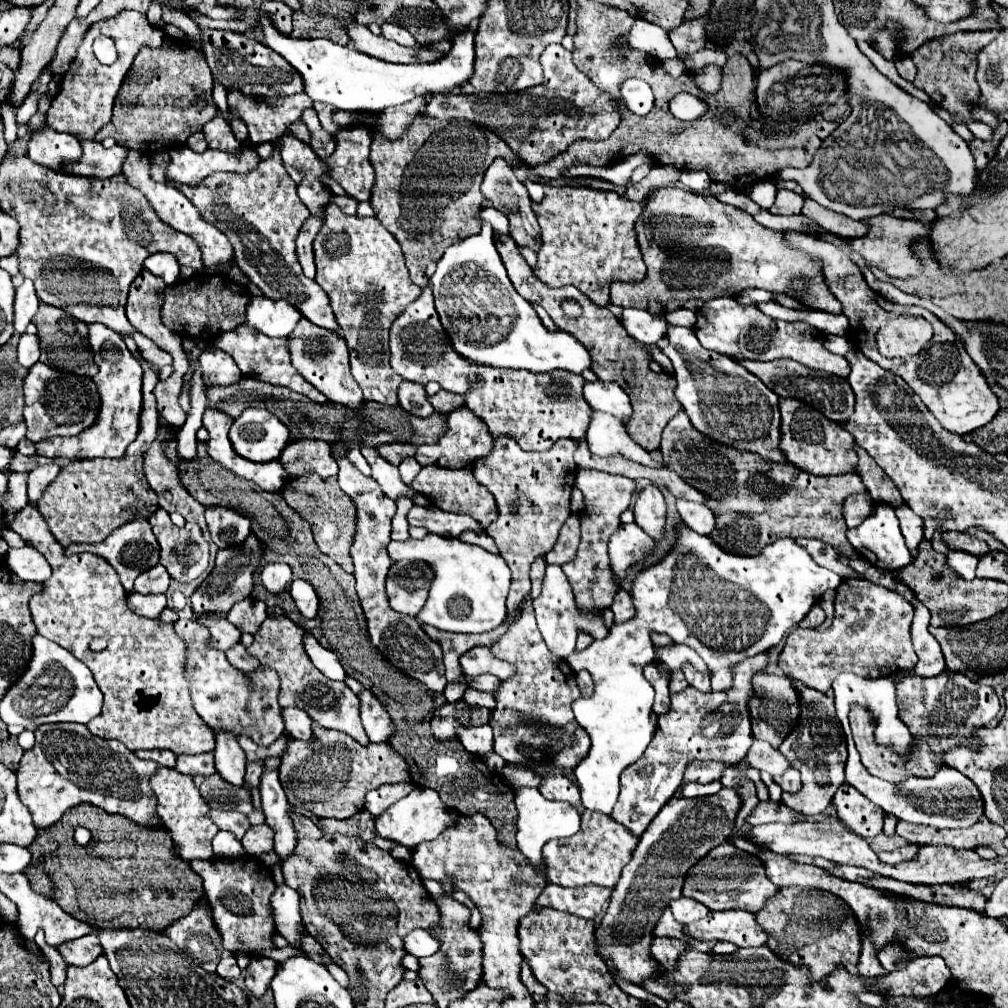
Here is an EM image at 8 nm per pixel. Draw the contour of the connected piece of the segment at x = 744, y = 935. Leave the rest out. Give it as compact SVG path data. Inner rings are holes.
M714 911L702 921L684 927L688 937L702 941L730 941L736 947L758 947L768 941L768 933L758 925L754 913Z

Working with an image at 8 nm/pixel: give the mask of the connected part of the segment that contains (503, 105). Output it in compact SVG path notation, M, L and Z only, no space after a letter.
M548 45L542 53L544 83L520 93L488 93L488 95L438 95L432 97L424 115L438 119L468 119L494 131L510 149L530 167L552 161L564 153L576 139L588 139L592 127L588 121L620 121L616 103L602 93L572 61L572 53L562 45Z

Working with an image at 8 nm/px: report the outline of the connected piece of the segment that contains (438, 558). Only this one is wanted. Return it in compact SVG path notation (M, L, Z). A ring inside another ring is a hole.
M428 533L420 541L392 541L388 553L394 561L422 559L436 571L434 585L430 587L430 597L418 613L420 623L452 633L486 633L504 621L506 595L510 589L510 569L500 555L492 555L478 545L440 537L436 533Z

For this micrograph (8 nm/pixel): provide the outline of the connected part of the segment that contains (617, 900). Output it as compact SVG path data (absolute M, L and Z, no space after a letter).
M720 789L716 795L696 799L694 803L696 805L690 805L690 799L686 797L672 797L660 809L646 833L642 833L630 863L622 869L622 877L612 891L602 923L594 931L594 945L602 961L610 961L616 967L616 975L634 985L664 971L650 953L654 927L670 901L682 895L688 869L714 847L728 841L740 809L740 799L732 789Z

